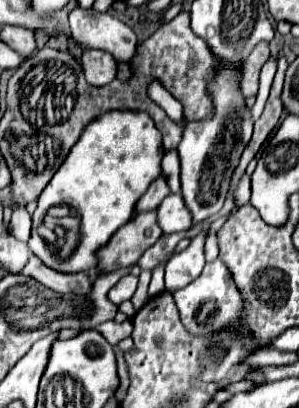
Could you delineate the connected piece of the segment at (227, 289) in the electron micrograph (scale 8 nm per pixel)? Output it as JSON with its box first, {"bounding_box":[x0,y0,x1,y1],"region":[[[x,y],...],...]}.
{"bounding_box":[173,258,241,334],"region":[[[217,258],[213,262],[207,262],[201,276],[189,282],[185,288],[177,290],[173,294],[179,316],[183,326],[191,334],[205,334],[205,332],[215,332],[219,328],[231,326],[231,324],[241,324],[241,294],[227,270],[227,266]]]}

